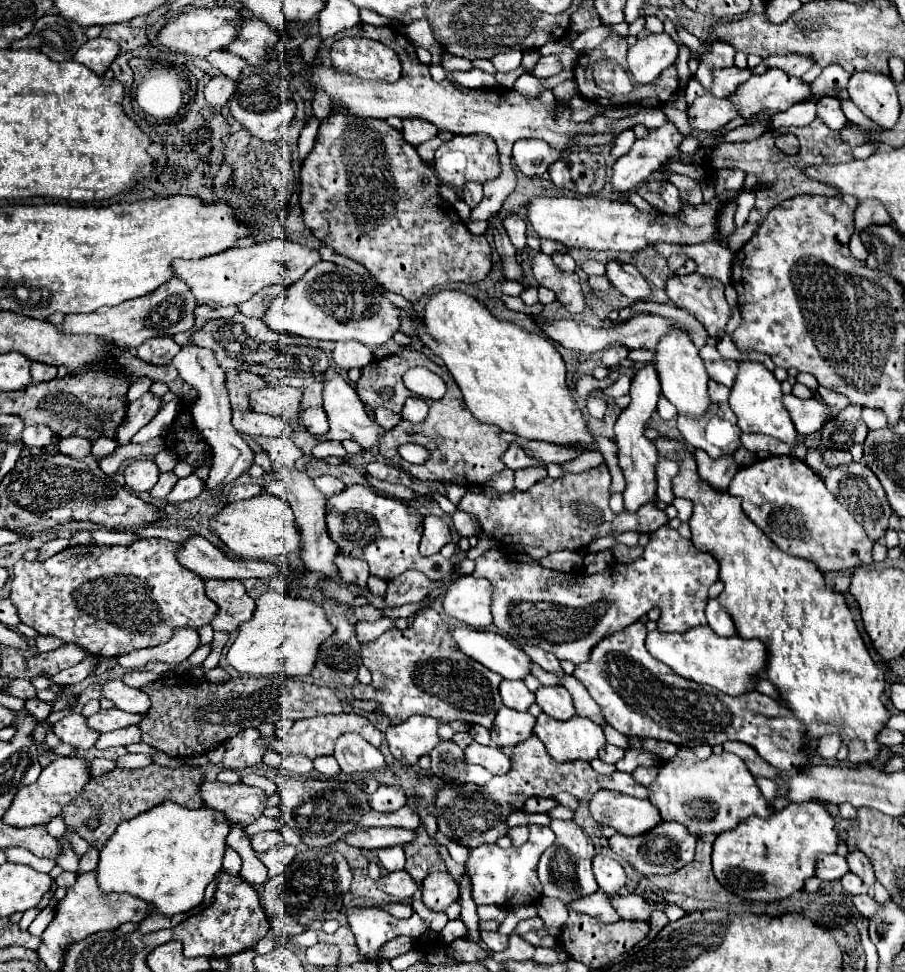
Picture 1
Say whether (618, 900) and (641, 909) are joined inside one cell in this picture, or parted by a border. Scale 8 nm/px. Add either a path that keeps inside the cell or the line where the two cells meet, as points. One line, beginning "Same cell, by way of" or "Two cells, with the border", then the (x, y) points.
Same cell, by way of (629, 904)

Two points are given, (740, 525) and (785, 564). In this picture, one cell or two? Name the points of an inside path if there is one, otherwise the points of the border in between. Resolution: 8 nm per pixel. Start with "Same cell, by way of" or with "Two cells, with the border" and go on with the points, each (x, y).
Same cell, by way of (752, 539), (776, 578), (782, 569)

